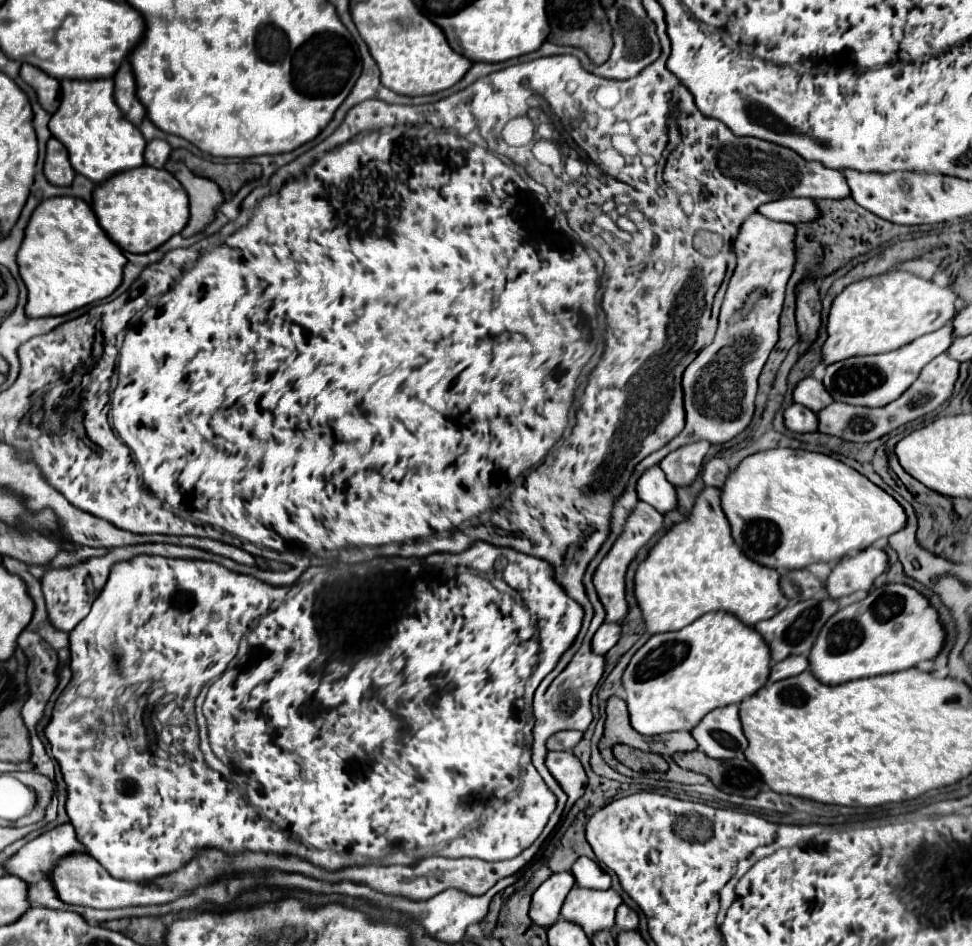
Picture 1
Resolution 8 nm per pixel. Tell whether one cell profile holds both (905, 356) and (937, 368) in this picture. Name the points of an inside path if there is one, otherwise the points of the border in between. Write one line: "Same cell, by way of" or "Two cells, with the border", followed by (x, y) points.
Two cells, with the border (842, 403), (873, 408), (888, 405), (888, 403), (898, 399), (916, 381), (922, 369), (934, 357), (947, 352)

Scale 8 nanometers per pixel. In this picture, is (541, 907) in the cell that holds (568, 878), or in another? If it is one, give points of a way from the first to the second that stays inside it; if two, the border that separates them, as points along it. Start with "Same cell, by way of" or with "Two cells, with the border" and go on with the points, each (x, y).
Same cell, by way of (552, 893)

